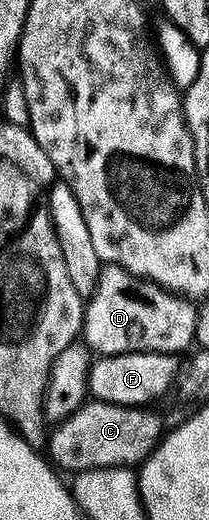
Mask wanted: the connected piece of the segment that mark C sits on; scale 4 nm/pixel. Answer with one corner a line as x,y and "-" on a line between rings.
96,399
86,400
85,404
80,405
70,417
52,426
47,437
48,460
58,470
66,469
69,475
76,475
88,469
124,469
140,466
142,461
149,458
150,453
163,436
161,417
157,413
152,413
151,410
152,408
149,407
116,405

